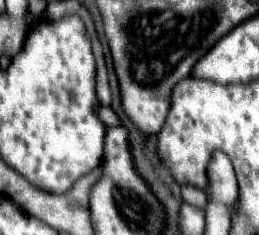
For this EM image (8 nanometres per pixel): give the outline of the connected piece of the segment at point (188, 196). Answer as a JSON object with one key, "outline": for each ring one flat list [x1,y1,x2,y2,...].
{"outline":[[181,187,181,195,183,195,183,201,185,203,191,203,191,205,197,205,199,209,205,209,207,205,207,197,205,197,205,191,197,189,197,187]]}

